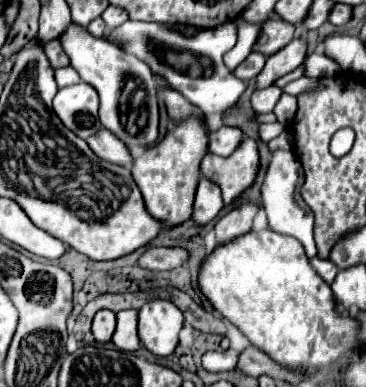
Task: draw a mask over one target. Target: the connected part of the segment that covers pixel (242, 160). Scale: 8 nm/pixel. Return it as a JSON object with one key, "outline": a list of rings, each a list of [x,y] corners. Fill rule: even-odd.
{"outline":[[[244,137],[232,157],[204,157],[200,175],[214,181],[222,189],[222,199],[230,205],[246,187],[252,185],[258,171],[256,141]]]}

